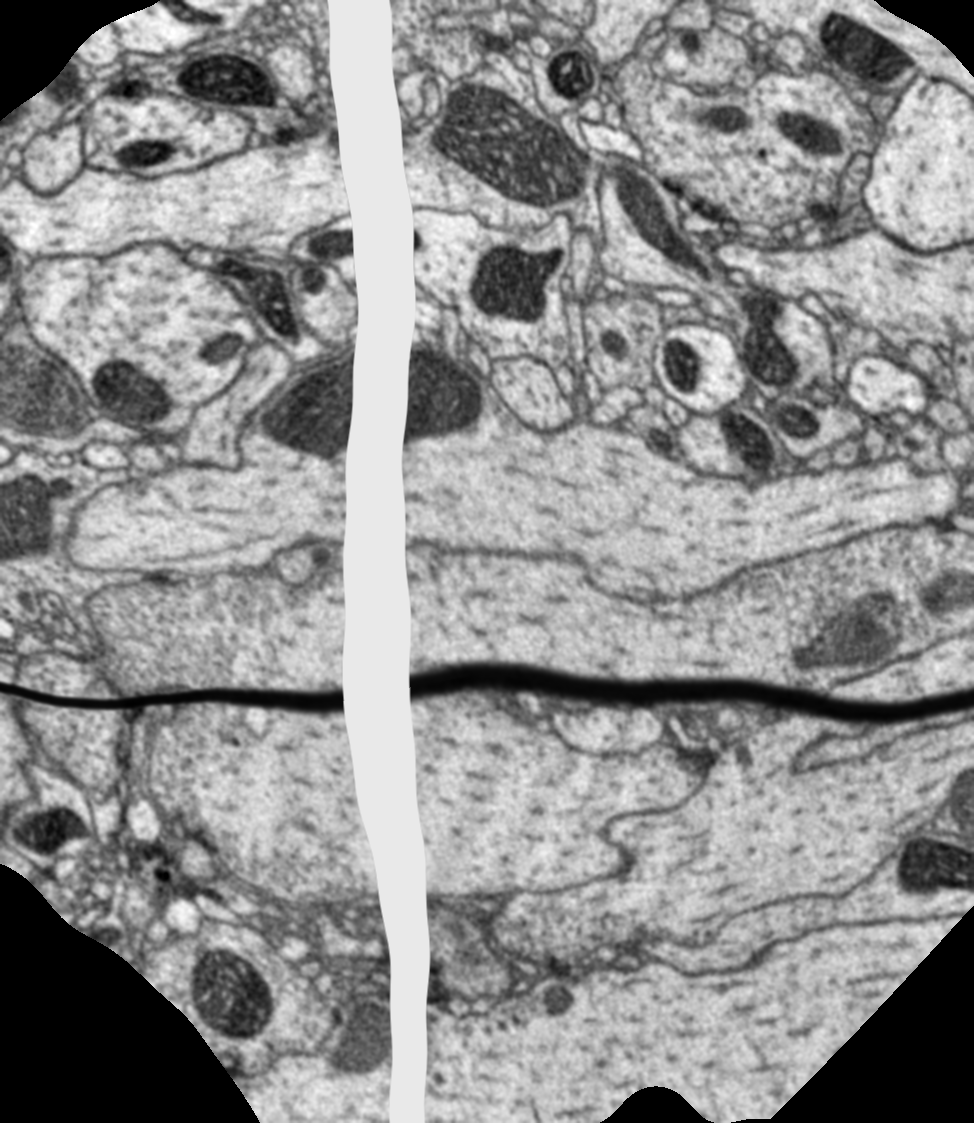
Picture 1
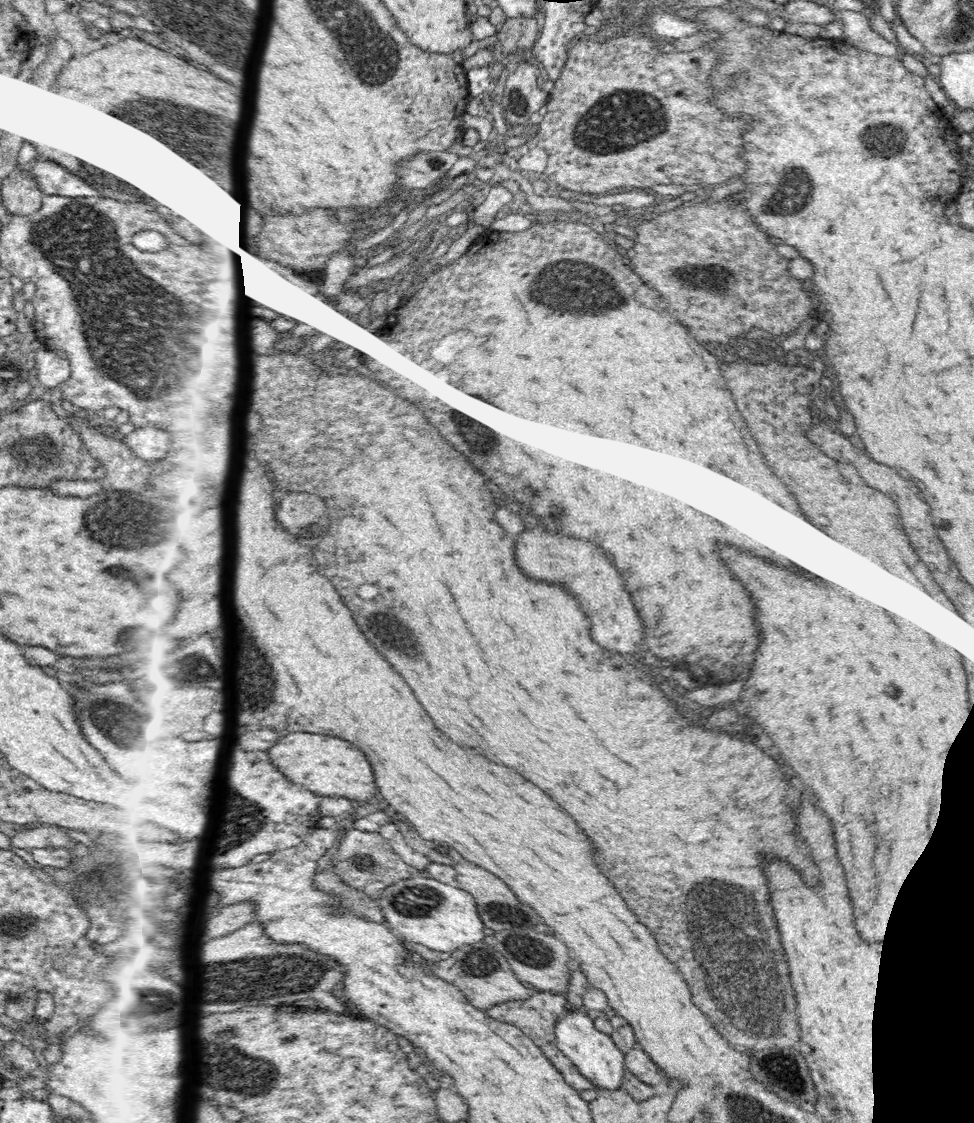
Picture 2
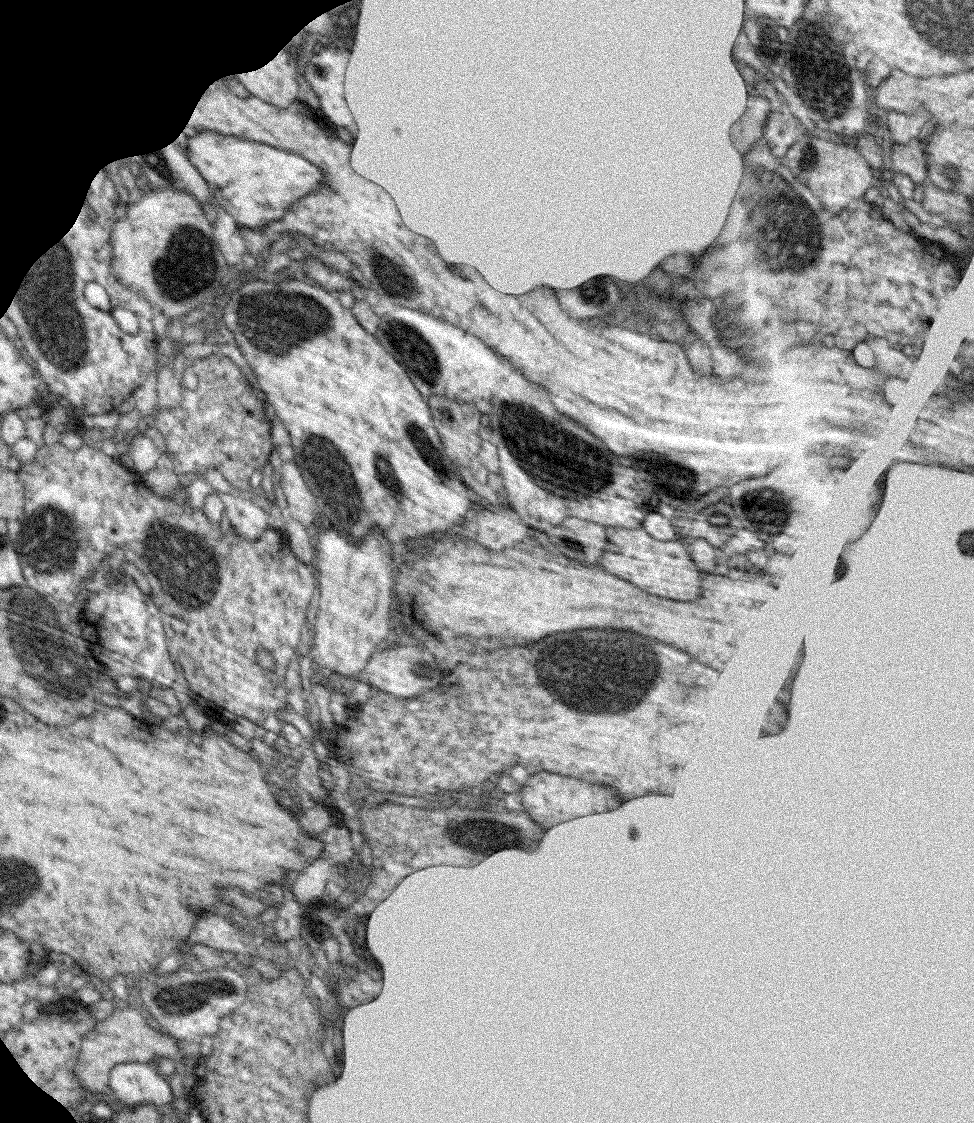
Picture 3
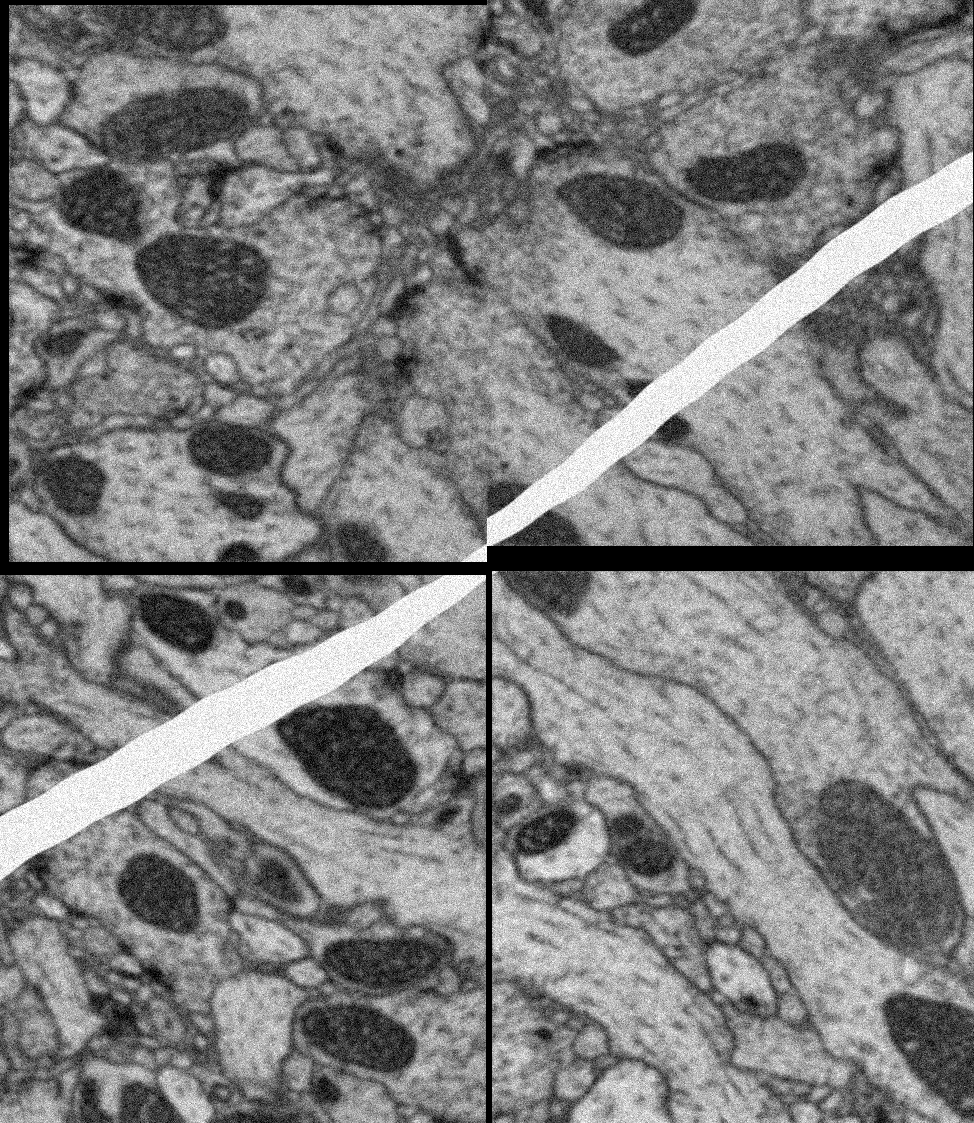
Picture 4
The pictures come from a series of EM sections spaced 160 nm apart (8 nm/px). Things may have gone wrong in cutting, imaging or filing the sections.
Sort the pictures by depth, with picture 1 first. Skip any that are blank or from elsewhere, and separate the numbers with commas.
1, 2, 4, 3

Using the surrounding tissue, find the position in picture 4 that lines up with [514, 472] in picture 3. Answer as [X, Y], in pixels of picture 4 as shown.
[350, 692]

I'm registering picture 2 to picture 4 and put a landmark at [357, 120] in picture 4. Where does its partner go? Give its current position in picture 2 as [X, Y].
[318, 232]

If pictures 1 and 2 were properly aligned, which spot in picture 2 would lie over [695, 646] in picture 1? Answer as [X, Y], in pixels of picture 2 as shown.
[562, 772]

